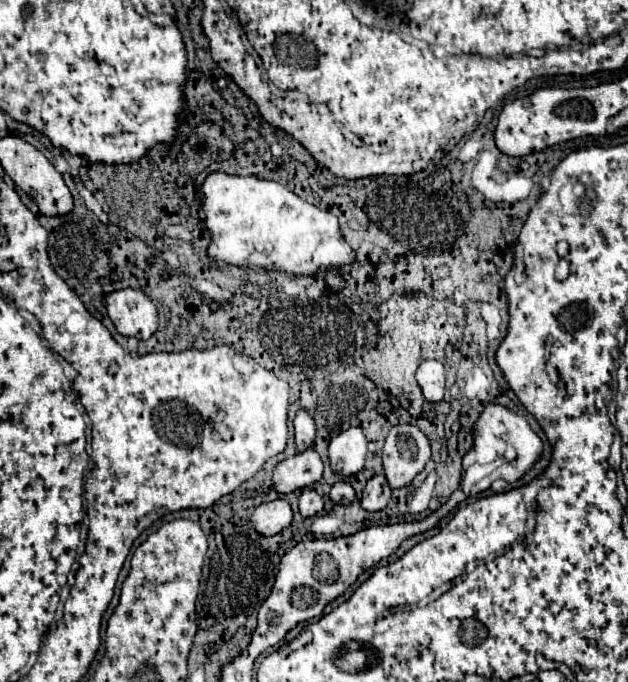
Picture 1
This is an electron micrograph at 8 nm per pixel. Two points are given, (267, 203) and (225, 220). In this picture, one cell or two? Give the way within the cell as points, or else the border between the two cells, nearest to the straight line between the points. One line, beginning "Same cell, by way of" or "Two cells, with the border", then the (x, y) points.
Same cell, by way of (247, 214)

